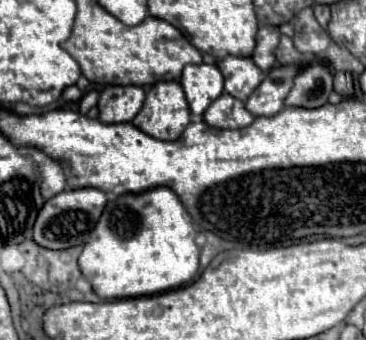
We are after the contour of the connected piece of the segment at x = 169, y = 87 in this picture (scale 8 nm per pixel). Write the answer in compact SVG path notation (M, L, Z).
M159 81L151 87L137 117L131 121L147 135L175 141L191 123L191 111L179 81Z

